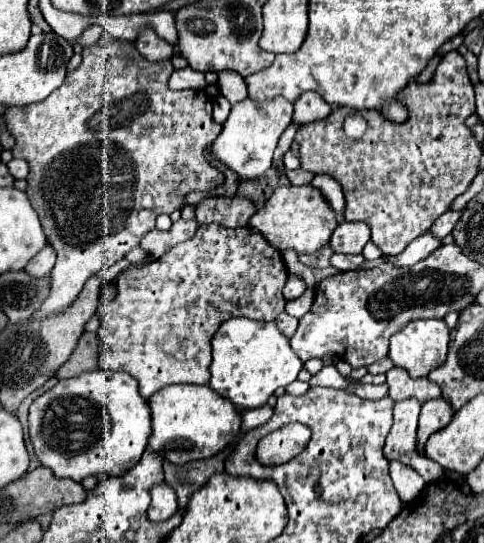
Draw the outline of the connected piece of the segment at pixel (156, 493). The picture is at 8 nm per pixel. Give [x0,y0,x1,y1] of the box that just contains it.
[148,482,178,520]

